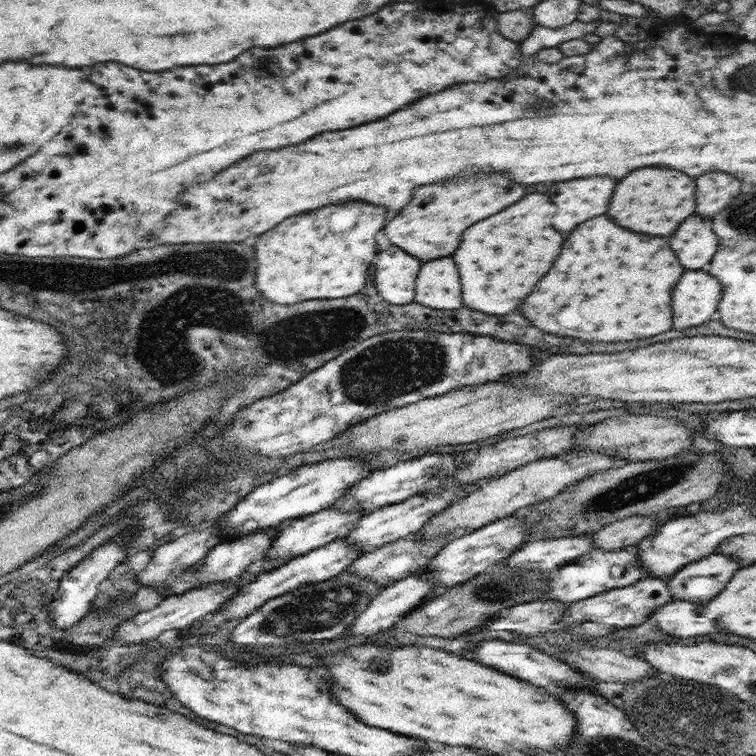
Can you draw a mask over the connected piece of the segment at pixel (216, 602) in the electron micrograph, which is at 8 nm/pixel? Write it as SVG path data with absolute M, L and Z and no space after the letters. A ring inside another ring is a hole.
M222 580L220 582L208 582L200 588L192 588L182 594L172 594L163 598L160 604L154 609L139 612L131 619L122 619L119 625L115 628L115 640L133 644L146 643L148 640L154 640L157 636L160 636L162 632L176 628L180 631L186 630L186 628L198 623L202 618L210 616L218 608L222 608L222 604L229 602L239 589L238 586L229 583L228 580Z

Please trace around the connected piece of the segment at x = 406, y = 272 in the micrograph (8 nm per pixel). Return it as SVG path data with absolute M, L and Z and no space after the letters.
M390 246L378 254L374 264L376 286L380 296L390 304L410 304L414 300L414 280L422 262Z

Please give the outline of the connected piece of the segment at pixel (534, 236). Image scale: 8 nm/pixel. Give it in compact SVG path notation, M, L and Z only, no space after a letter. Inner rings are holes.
M534 192L464 232L452 258L460 272L462 298L468 308L504 316L522 304L540 278L546 276L564 244L562 234L552 228L554 212L556 204L548 196Z

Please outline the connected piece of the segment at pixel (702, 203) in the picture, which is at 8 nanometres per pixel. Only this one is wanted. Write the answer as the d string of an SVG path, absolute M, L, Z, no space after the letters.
M708 172L708 174L702 174L698 180L696 180L696 212L702 216L702 218L708 218L708 222L711 218L725 206L733 201L733 198L740 193L740 180L724 174L724 172Z

